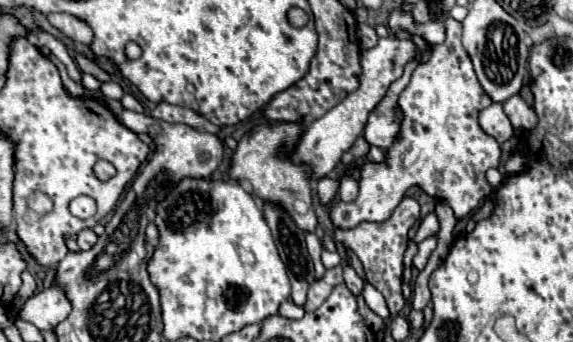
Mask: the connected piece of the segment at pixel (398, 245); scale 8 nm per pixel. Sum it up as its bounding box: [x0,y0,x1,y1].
[340,198,420,316]

